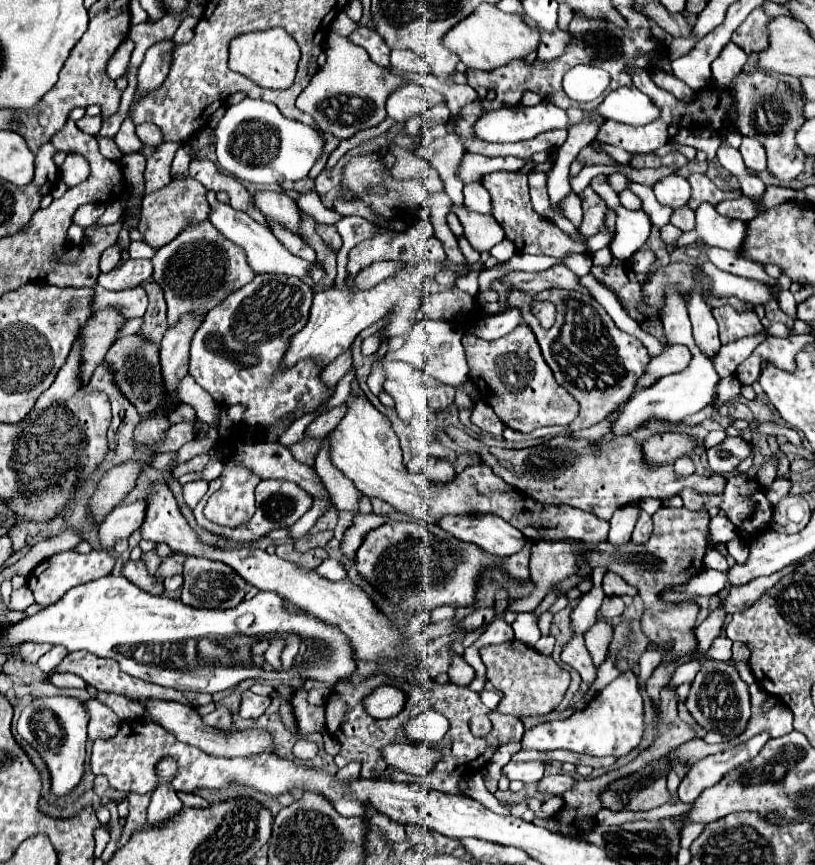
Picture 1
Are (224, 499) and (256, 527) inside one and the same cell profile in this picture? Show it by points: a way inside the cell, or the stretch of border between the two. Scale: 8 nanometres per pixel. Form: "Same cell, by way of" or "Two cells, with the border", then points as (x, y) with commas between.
Two cells, with the border (219, 478), (221, 479), (220, 490), (216, 491), (208, 499), (203, 512), (210, 521), (221, 526), (239, 527), (252, 519), (255, 513), (256, 490)

